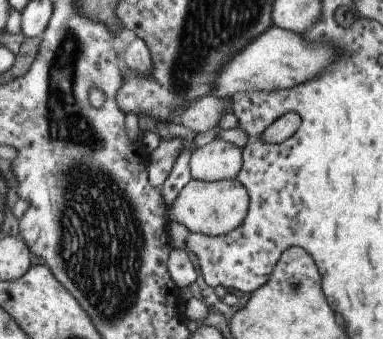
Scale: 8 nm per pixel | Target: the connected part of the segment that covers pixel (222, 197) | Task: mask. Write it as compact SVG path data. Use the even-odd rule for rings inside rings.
M190 178L175 200L165 208L164 216L167 224L183 225L189 233L219 236L230 233L243 222L248 211L248 204L247 191L236 178L220 181L196 181Z

